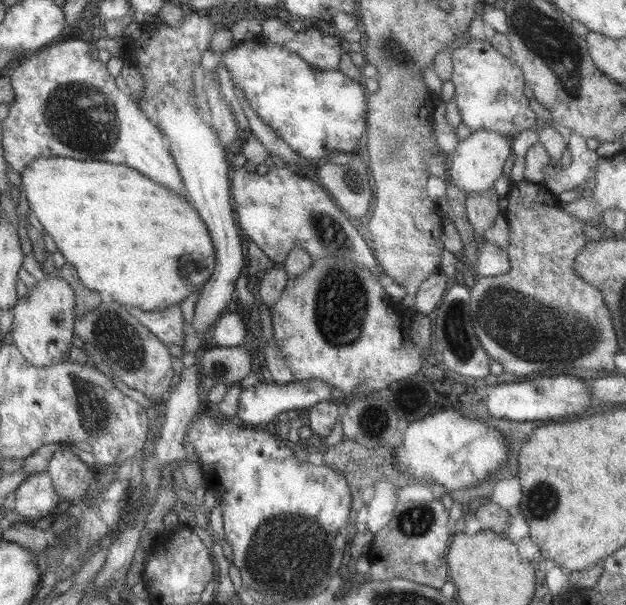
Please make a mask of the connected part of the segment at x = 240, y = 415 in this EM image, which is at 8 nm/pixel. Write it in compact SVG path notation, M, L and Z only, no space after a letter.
M260 379L257 385L246 389L242 388L238 397L238 410L235 420L246 426L261 428L266 422L270 422L277 414L280 414L280 412L298 410L303 413L319 402L330 400L332 388L333 386L330 383L318 379L292 380L286 384L278 384L273 381L269 384L264 383Z

